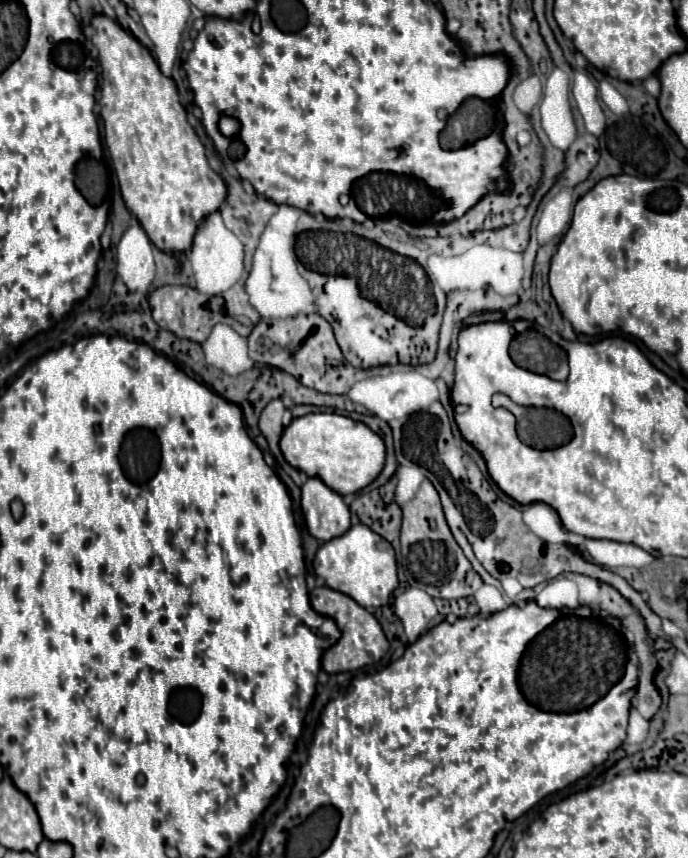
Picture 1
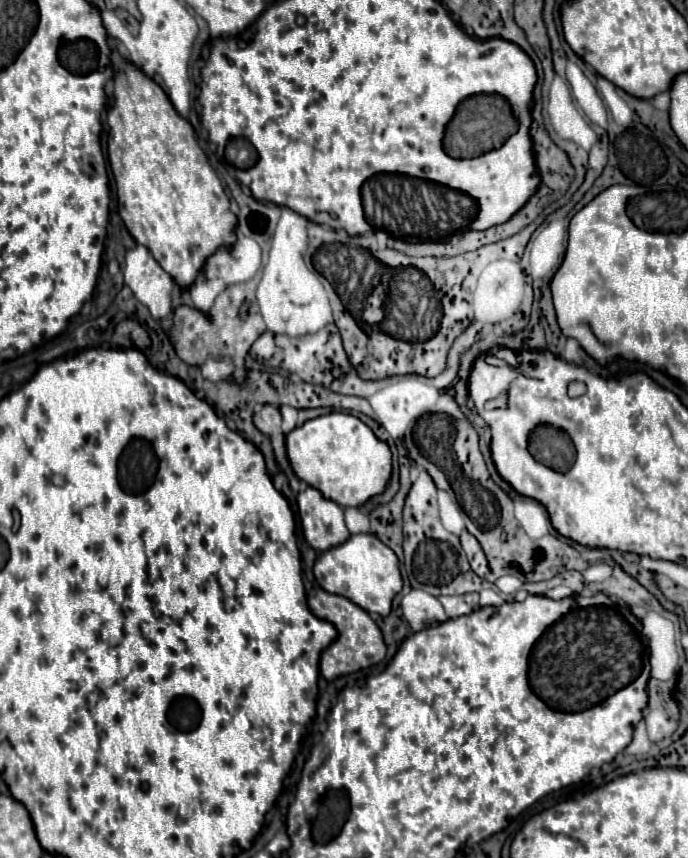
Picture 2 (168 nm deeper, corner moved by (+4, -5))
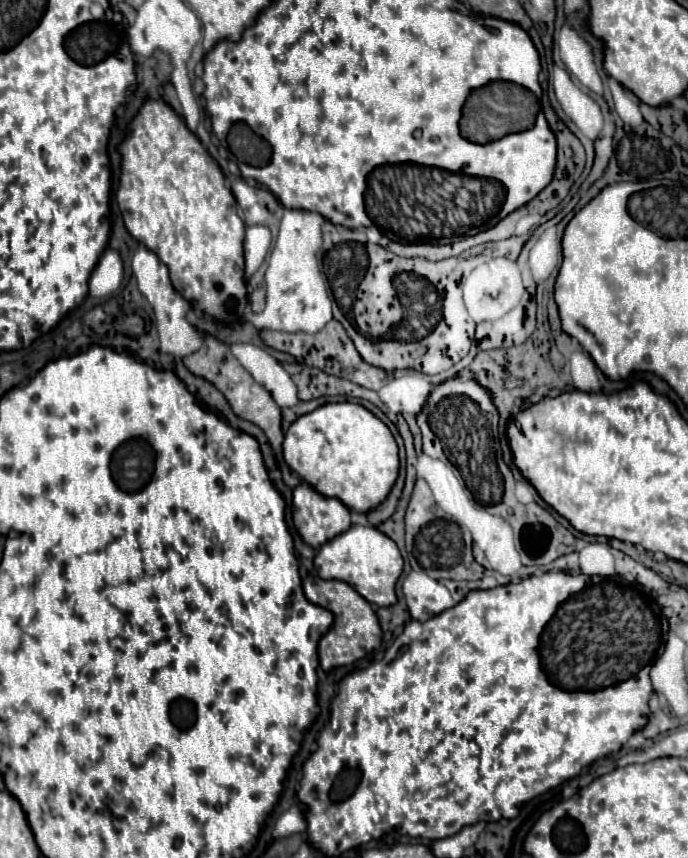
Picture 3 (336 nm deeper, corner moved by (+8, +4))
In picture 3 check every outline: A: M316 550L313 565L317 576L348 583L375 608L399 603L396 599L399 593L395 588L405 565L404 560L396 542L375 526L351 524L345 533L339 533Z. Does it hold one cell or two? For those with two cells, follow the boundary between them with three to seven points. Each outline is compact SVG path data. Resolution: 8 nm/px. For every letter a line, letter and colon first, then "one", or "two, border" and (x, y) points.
A: one

